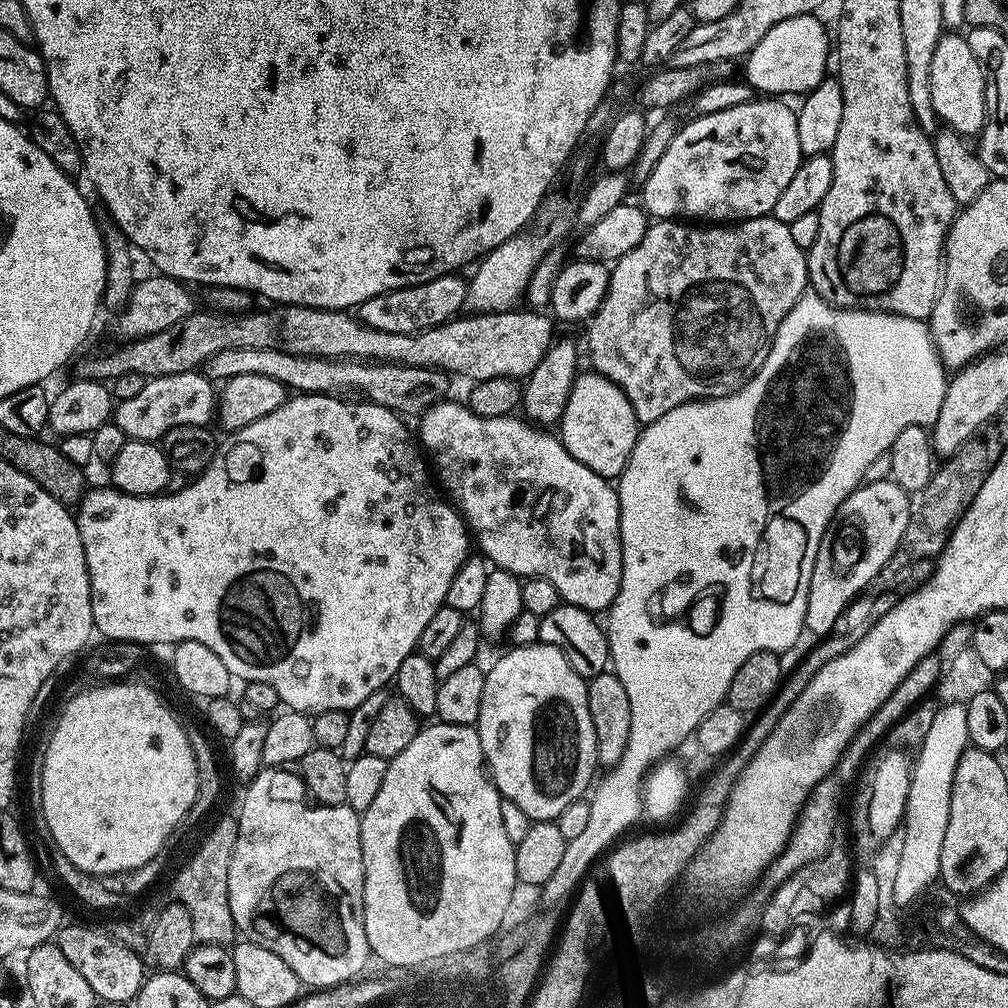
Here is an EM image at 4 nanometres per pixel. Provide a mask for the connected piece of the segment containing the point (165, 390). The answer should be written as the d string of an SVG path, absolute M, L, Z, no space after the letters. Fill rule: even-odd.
M200 370L148 378L142 390L134 398L126 398L115 405L114 423L128 435L129 440L150 440L153 442L163 441L164 435L170 430L174 430L174 426L211 425L218 412L218 392L215 387L213 389L212 387L214 387L213 381Z

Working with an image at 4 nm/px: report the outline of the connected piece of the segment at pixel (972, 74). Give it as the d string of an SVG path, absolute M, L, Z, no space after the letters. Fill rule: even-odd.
M945 31L940 37L937 49L934 50L934 59L930 62L930 102L934 102L936 119L945 129L965 138L979 137L984 131L984 121L988 118L984 67L978 62L978 58L974 58L974 50L970 50L970 42L959 31Z

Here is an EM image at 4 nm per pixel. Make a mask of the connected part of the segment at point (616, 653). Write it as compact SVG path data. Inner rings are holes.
M805 294L790 310L790 314L782 318L782 326L778 326L778 334L774 334L766 362L762 362L754 378L746 381L738 391L729 396L716 396L713 400L692 400L688 404L674 406L674 410L662 414L662 418L653 424L641 427L640 436L630 454L630 462L618 478L622 582L614 602L606 609L610 668L630 698L630 742L622 758L618 758L616 765L603 773L600 785L599 780L595 785L596 800L588 800L588 825L582 834L578 834L578 838L569 840L566 854L562 854L562 863L555 868L550 882L543 884L542 893L546 899L552 900L557 896L567 901L606 850L611 849L625 835L623 832L636 819L641 819L644 810L644 781L648 773L669 754L675 753L672 751L687 736L689 739L695 733L698 722L702 722L702 718L706 718L714 706L727 701L730 682L734 682L738 666L742 666L750 654L784 654L787 648L795 646L800 632L805 631L806 598L810 594L810 574L814 574L820 539L824 532L829 531L838 506L855 488L860 487L866 466L870 466L874 458L885 455L894 438L898 438L906 426L931 426L936 421L938 410L942 410L942 398L948 389L948 382L944 363L936 352L925 321L895 316L889 312L871 312L869 308L836 308L820 296Z

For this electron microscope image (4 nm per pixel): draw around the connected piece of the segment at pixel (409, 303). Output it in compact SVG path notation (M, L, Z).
M449 274L418 286L406 286L366 298L366 302L360 304L358 315L366 326L374 326L374 330L386 330L389 334L414 334L457 319L465 311L467 302L468 280L460 277L460 274Z

